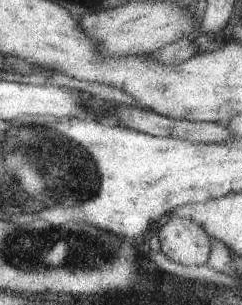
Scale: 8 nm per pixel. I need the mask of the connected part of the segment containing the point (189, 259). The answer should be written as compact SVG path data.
M170 218L157 233L161 251L181 265L206 265L211 238L198 223L187 218Z

